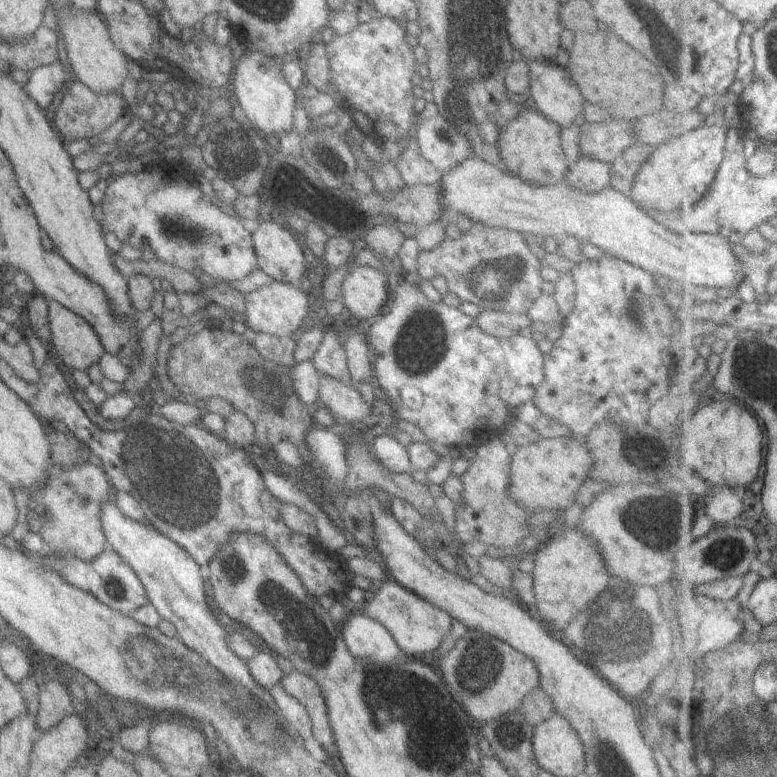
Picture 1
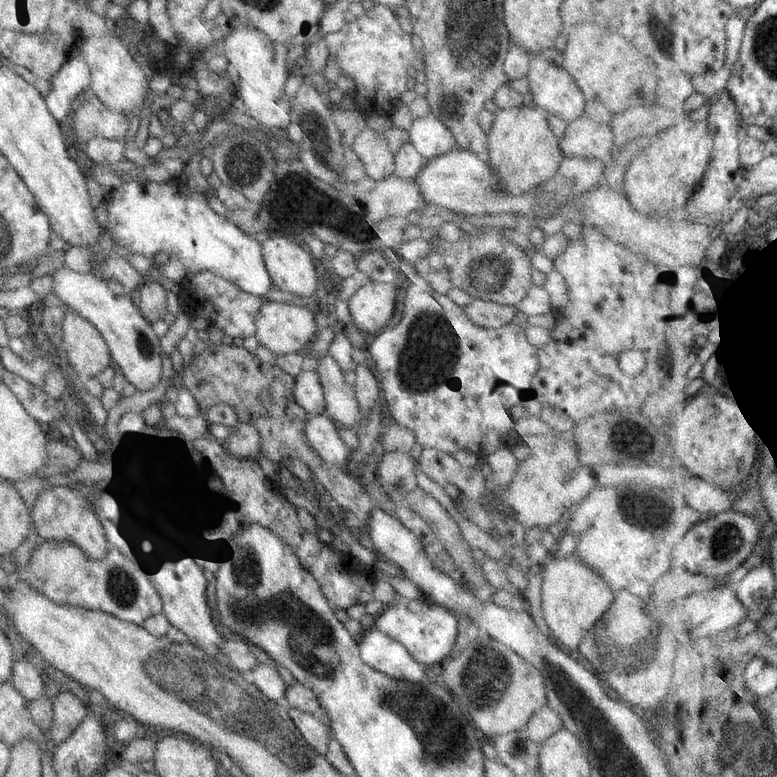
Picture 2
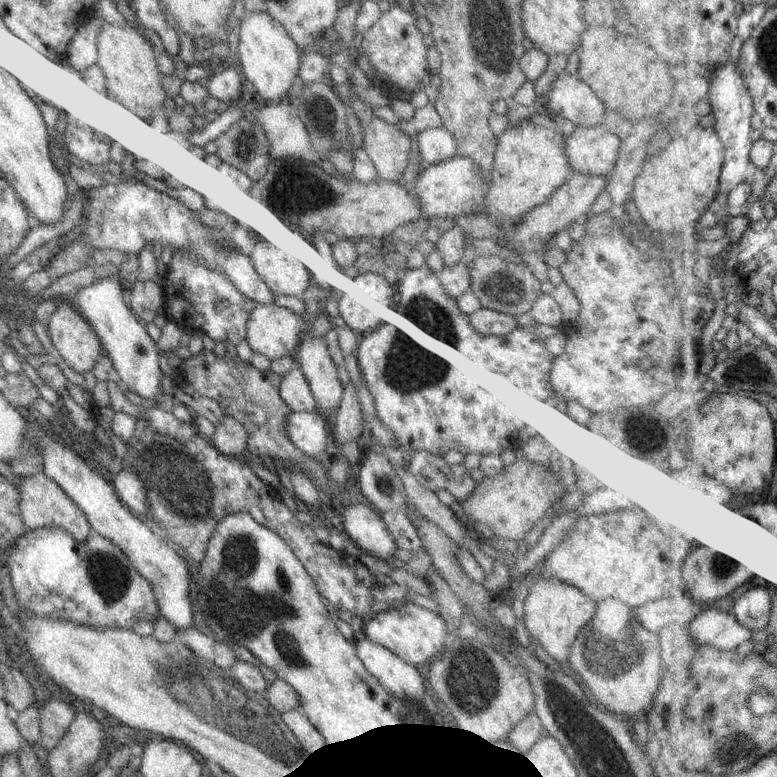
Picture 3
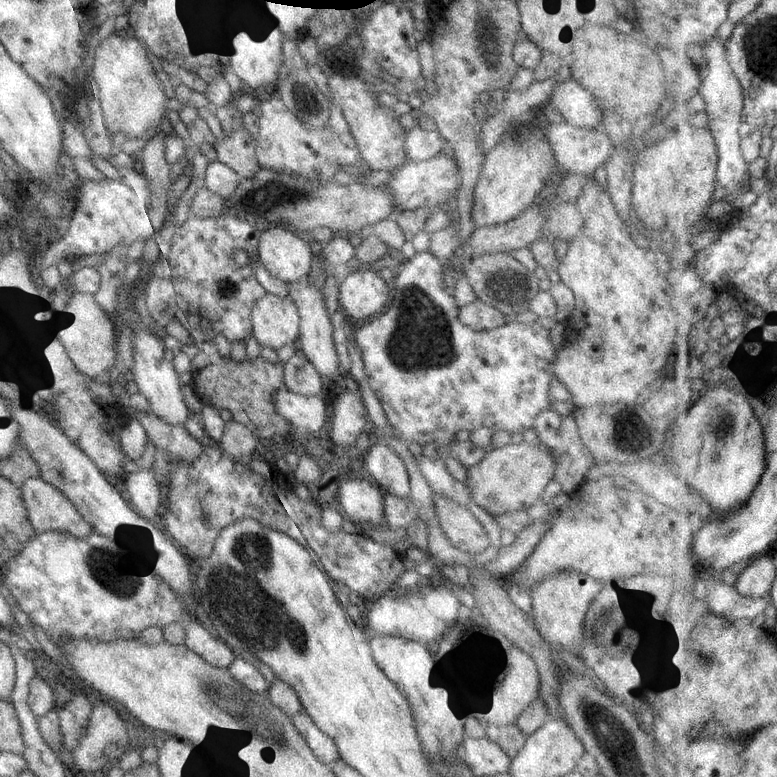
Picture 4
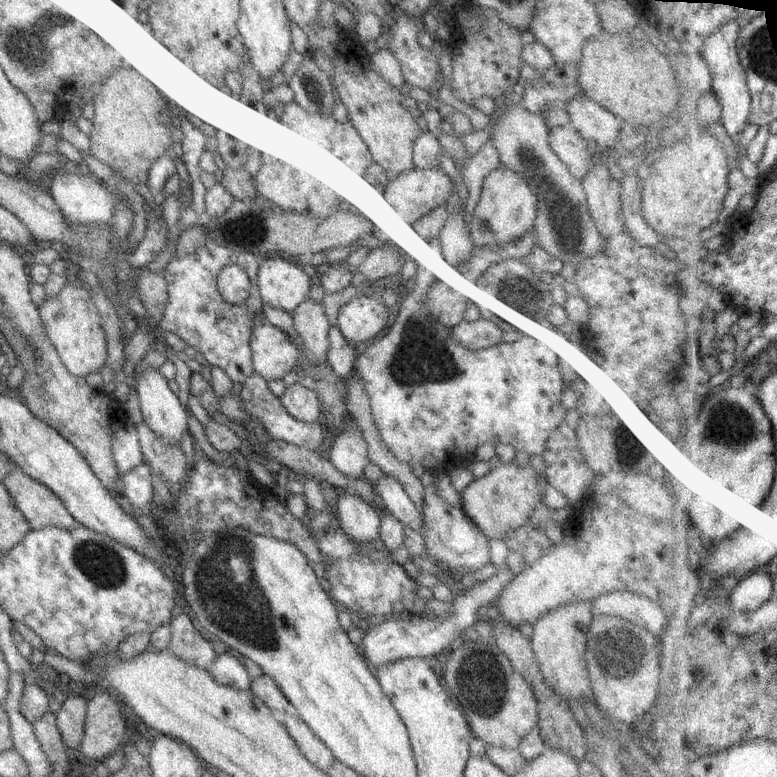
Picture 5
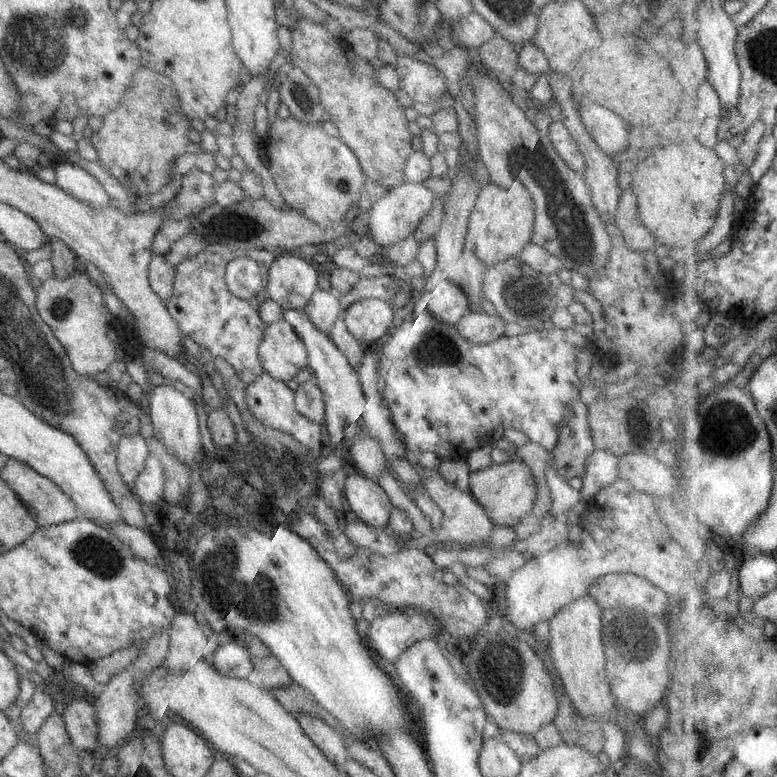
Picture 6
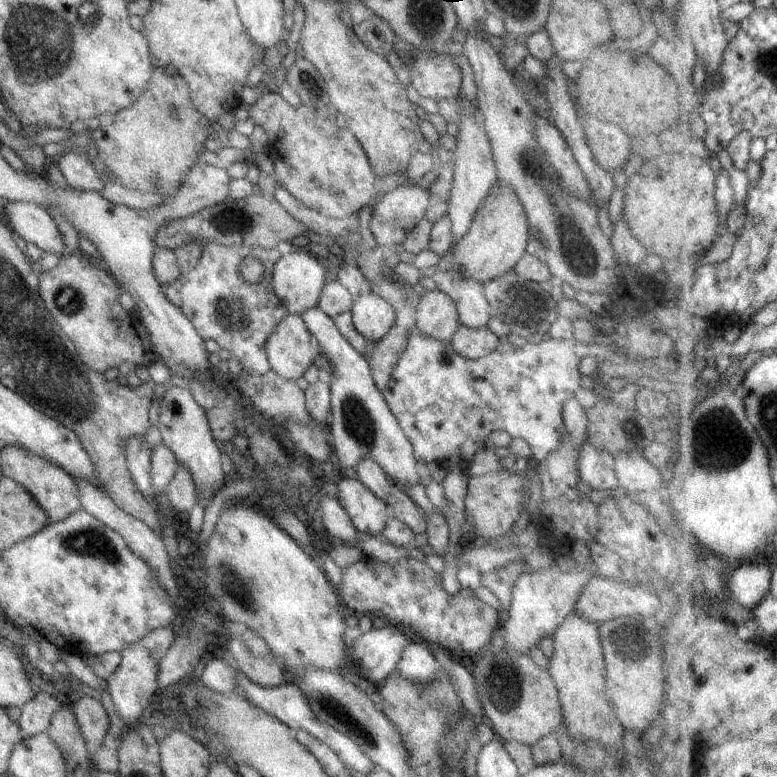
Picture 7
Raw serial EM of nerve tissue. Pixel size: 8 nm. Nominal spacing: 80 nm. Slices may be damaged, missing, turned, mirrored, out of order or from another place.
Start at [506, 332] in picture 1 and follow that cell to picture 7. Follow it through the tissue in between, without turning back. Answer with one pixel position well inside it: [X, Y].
[472, 343]

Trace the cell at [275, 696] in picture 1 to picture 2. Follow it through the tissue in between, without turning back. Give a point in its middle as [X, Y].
[315, 734]

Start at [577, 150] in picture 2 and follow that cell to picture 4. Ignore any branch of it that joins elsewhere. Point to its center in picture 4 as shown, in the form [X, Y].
[576, 150]

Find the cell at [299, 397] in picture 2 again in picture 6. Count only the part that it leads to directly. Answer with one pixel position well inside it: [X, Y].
[309, 398]

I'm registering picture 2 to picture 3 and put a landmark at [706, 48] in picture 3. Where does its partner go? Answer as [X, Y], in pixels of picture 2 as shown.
[693, 46]

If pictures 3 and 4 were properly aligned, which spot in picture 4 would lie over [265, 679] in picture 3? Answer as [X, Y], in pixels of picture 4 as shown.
[274, 682]

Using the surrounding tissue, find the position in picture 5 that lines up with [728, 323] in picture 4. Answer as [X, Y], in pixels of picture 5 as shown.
[739, 325]

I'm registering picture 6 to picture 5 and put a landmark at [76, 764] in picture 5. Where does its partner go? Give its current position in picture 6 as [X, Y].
[78, 764]

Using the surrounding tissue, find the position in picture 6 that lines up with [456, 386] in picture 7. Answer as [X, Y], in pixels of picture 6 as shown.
[460, 379]

